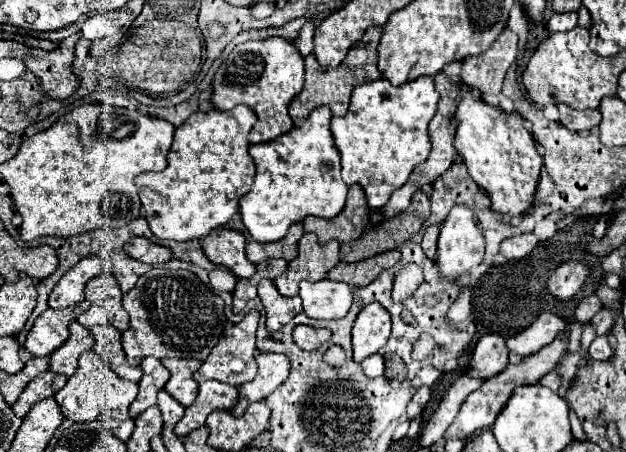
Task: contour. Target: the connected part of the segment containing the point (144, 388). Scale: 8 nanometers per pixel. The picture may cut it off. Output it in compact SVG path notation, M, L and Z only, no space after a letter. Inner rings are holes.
M147 356L141 362L141 370L143 370L143 378L139 382L139 394L133 400L129 412L133 418L139 416L139 412L147 410L149 406L153 406L157 402L157 392L167 384L169 380L169 370L161 364L161 360Z

